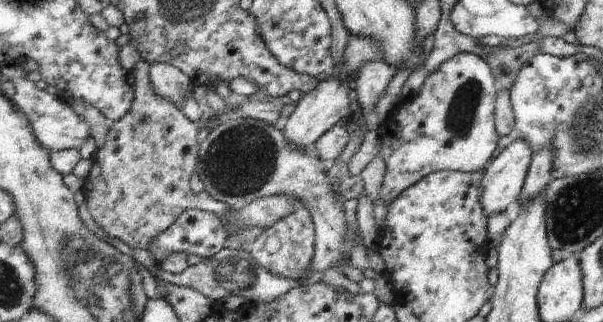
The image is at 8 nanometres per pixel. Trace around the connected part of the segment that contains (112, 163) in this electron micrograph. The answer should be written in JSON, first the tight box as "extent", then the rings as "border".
{"extent":[82,58,231,250],"border":[[[141,58],[139,62],[136,61],[128,69],[135,78],[133,106],[121,120],[111,123],[105,146],[93,156],[94,168],[82,188],[88,200],[90,213],[101,228],[104,228],[111,237],[122,240],[132,249],[143,248],[145,250],[148,250],[156,238],[176,222],[177,214],[183,214],[185,194],[191,194],[187,200],[190,209],[213,211],[222,218],[224,224],[226,224],[231,210],[227,203],[214,199],[206,190],[193,194],[189,184],[179,186],[181,178],[183,178],[183,182],[187,180],[187,174],[179,172],[181,166],[189,166],[189,168],[193,168],[193,172],[195,172],[195,168],[198,168],[199,128],[197,128],[197,123],[189,120],[180,108],[153,92],[150,81],[150,65]]]}

